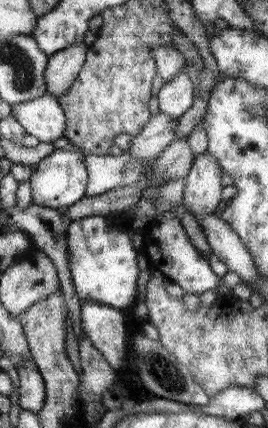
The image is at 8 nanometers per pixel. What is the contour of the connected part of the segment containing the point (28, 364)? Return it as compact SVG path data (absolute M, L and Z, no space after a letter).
M24 359L22 363L18 363L18 404L21 410L30 412L38 412L44 404L45 386L42 375L38 371L33 359Z

